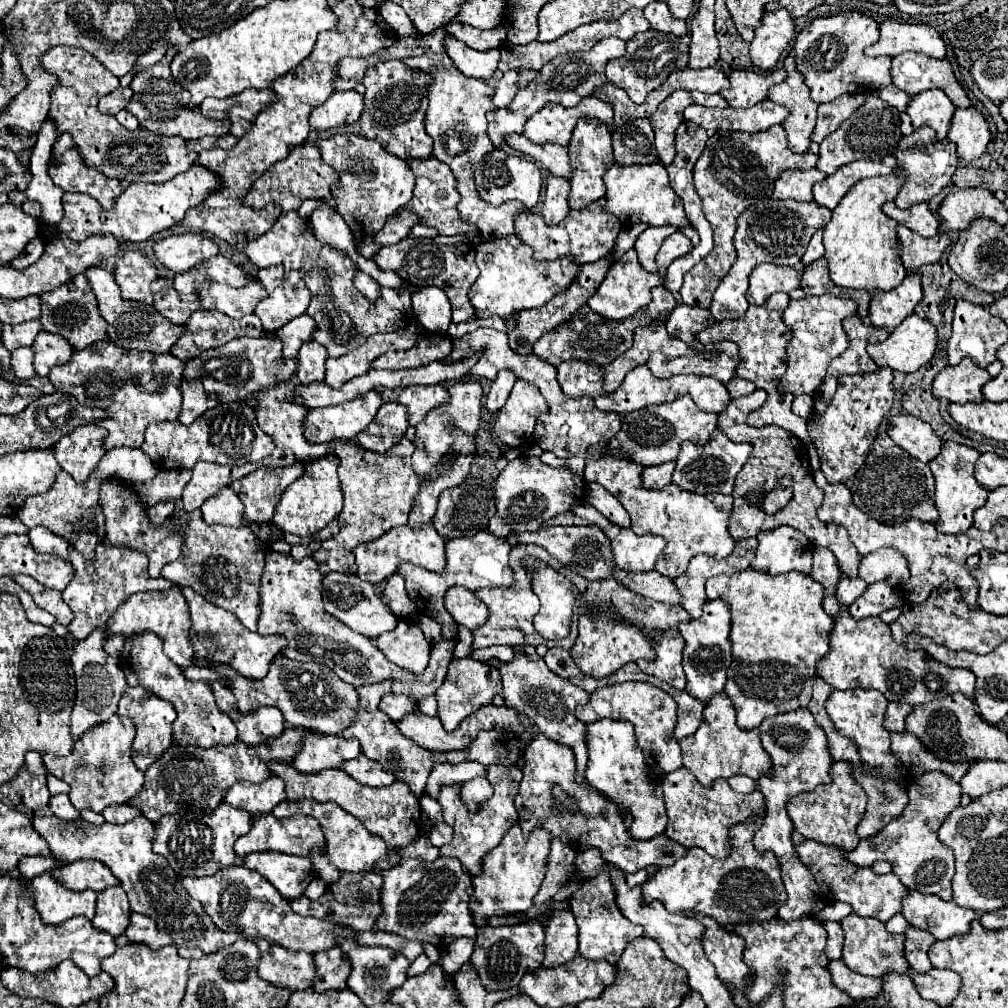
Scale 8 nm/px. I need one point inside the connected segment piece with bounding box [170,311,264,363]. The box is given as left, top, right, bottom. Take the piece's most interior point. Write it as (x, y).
(204, 329)

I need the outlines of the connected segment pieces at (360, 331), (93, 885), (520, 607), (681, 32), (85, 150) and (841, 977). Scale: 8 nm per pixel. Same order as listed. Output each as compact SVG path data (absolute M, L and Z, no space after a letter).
M298 213L280 215L270 233L264 233L248 243L246 257L256 267L270 267L272 261L282 261L286 269L302 269L306 273L306 285L312 291L312 303L306 313L314 317L318 325L314 339L326 347L330 357L340 357L354 351L374 333L400 331L414 322L404 318L412 315L412 295L408 289L401 289L400 292L398 288L382 287L383 295L376 303L366 301L362 293L354 293L352 279L358 267L348 257L342 257L342 253L334 253L334 249L318 245L318 241L314 241L310 221L302 219Z
M78 861L74 865L64 865L58 869L52 869L52 877L72 891L102 891L108 885L118 885L118 879L102 865L102 861Z
M516 545L510 553L510 567L514 569L514 575L516 575L514 585L510 585L506 589L480 589L480 591L476 591L476 595L480 599L484 599L484 603L488 605L490 617L484 623L484 627L478 627L472 631L472 637L474 637L472 647L474 649L482 649L482 647L490 647L490 645L512 645L512 647L516 647L516 645L534 645L534 647L548 645L548 641L538 637L538 633L532 625L532 619L540 609L540 601L538 601L536 593L532 591L532 573L524 565L524 559L528 559L528 557L544 561L546 565L552 565L554 569L562 569L560 561L556 561L552 555L548 555L542 547Z
M652 1L652 3L644 9L644 17L648 19L650 27L656 29L656 31L674 33L676 37L684 37L684 35L688 35L686 21L678 21L678 19L674 19L666 3Z
M52 47L42 55L42 65L46 71L60 77L60 85L52 93L48 113L58 125L58 135L68 131L74 143L78 145L78 151L82 153L84 161L106 173L106 177L118 177L120 181L128 183L164 183L176 177L178 173L188 171L198 159L198 153L188 151L184 147L182 137L156 135L146 129L128 131L116 121L116 117L100 113L96 107L98 99L108 95L108 89L118 89L120 79L84 49Z
M842 959L830 961L828 971L832 975L832 983L836 989L844 991L852 999L862 999L862 997L874 997L878 995L878 989L882 987L880 977L866 977L850 971Z

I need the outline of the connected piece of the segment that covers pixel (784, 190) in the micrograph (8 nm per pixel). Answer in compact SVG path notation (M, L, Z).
M818 169L810 171L784 171L774 187L772 199L796 199L796 201L814 201L812 187L818 181L824 181L826 175Z

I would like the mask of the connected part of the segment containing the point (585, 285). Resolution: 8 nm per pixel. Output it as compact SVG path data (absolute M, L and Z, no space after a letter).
M610 253L602 259L602 261L596 261L596 263L586 263L582 265L582 273L578 273L578 281L574 281L574 285L570 285L570 289L566 289L566 293L560 293L558 297L554 297L554 301L548 301L546 305L542 305L542 309L524 309L524 311L518 311L516 313L516 321L514 321L514 327L508 327L508 323L500 317L486 317L486 319L474 319L474 321L454 323L451 322L447 335L451 339L460 338L464 334L469 333L474 325L474 329L478 327L491 327L497 328L498 331L504 331L510 339L510 349L520 353L520 355L528 355L532 345L538 341L538 337L554 327L558 327L558 323L566 321L580 305L584 305L592 295L594 291L598 289L598 285L602 283L602 279L606 277L606 271L608 271L608 265L610 265Z

